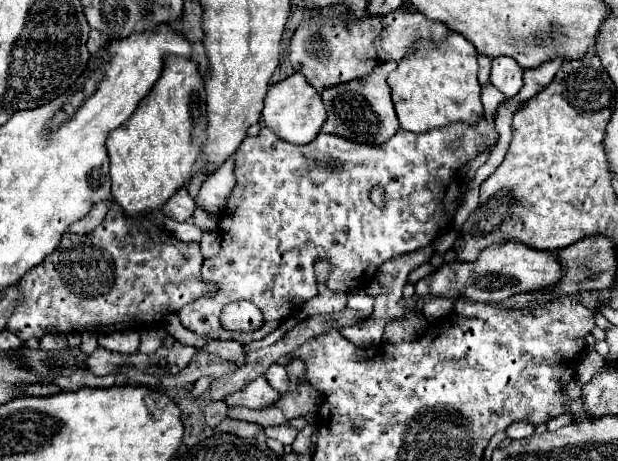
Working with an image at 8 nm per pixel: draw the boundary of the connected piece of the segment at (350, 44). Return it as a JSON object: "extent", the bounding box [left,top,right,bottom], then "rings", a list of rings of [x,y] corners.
{"extent":[289,16,383,92],"rings":[[[381,16],[349,24],[345,24],[343,18],[337,20],[309,18],[299,24],[299,28],[291,38],[291,52],[289,52],[291,66],[295,68],[295,72],[301,72],[317,92],[349,80],[365,78],[381,62],[375,48],[375,40],[379,38],[381,30],[383,30]]]}

